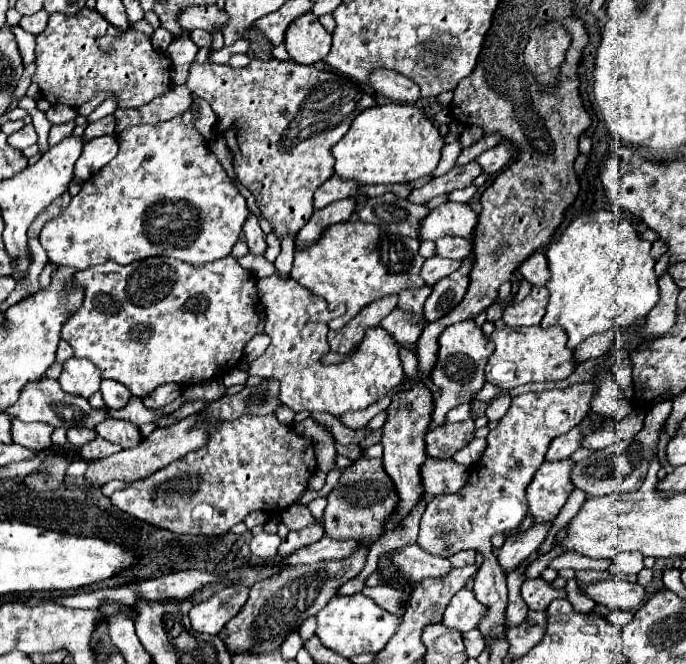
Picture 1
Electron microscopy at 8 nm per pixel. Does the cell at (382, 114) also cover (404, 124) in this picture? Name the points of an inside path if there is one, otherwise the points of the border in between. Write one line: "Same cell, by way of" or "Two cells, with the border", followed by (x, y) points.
Same cell, by way of (391, 125)

